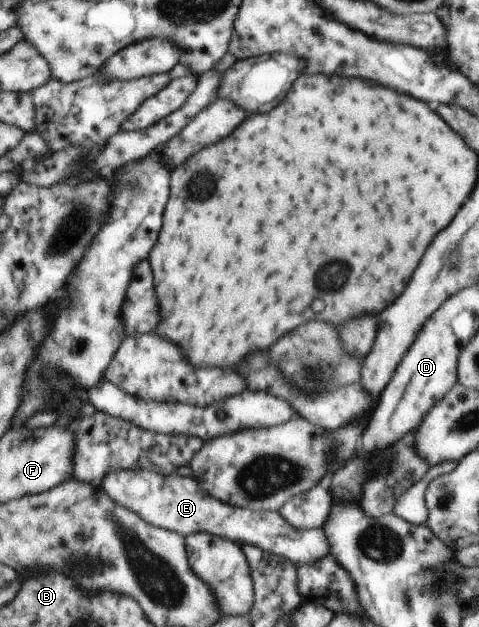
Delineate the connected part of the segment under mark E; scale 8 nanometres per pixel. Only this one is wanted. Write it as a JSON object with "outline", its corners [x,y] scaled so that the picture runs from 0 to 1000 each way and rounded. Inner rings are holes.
{"outline":[[[307,748],[236,750],[213,764],[211,778],[244,804],[263,807],[278,817],[290,818],[299,829],[326,841],[363,845],[384,856],[405,853],[407,850],[441,850],[474,856],[501,868],[520,866],[608,895],[622,909],[628,904],[656,901],[691,884],[691,866],[676,842],[624,845],[608,839],[582,815],[530,815],[522,810],[491,807],[474,799],[457,797],[457,793],[441,791],[441,786],[422,777],[418,766],[407,759],[340,758]]]}

